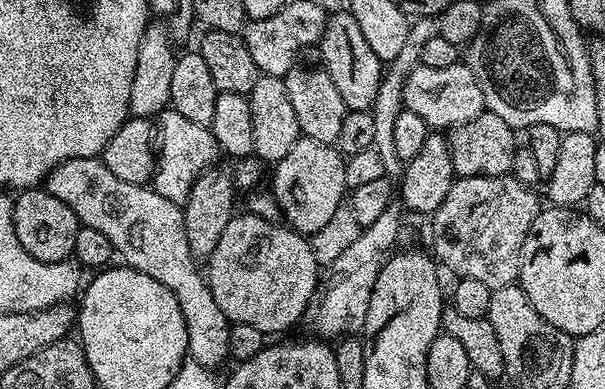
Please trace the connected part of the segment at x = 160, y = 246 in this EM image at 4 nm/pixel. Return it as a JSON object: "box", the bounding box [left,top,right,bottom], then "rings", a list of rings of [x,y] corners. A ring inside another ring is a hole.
{"box":[43,157,229,367],"rings":[[[80,157],[67,159],[59,163],[49,172],[43,182],[43,188],[51,195],[67,204],[78,217],[81,225],[95,227],[111,242],[114,254],[130,269],[143,271],[143,275],[151,275],[151,279],[159,279],[163,287],[167,287],[179,302],[179,311],[183,311],[183,319],[187,325],[188,356],[201,365],[218,367],[229,357],[229,317],[215,303],[215,295],[211,295],[209,283],[204,272],[197,270],[184,230],[184,215],[182,206],[171,203],[171,199],[163,199],[149,185],[126,183],[125,180],[111,175],[107,167],[97,157]]]}

